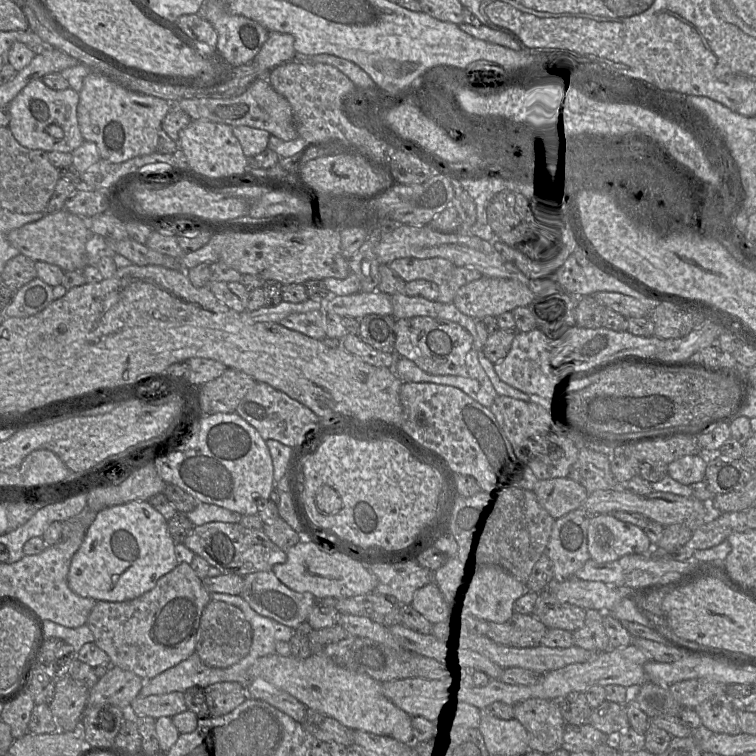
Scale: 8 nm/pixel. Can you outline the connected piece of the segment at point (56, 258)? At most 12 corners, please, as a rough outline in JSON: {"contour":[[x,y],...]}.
{"contour":[[66,210],[11,230],[8,242],[63,272],[87,266],[86,219]]}

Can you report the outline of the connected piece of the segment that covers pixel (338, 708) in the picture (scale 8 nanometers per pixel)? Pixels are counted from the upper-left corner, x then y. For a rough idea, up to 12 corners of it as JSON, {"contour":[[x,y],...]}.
{"contour":[[323,653],[248,669],[351,729],[413,743],[383,682]]}

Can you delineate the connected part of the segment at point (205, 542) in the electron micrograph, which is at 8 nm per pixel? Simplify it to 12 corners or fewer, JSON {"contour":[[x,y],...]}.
{"contour":[[195,526],[183,543],[223,574],[287,560],[263,530]]}

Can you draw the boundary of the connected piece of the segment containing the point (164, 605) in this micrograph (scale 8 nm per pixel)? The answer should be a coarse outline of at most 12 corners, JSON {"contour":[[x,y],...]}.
{"contour":[[191,564],[86,625],[111,665],[149,680],[196,653],[212,600]]}

